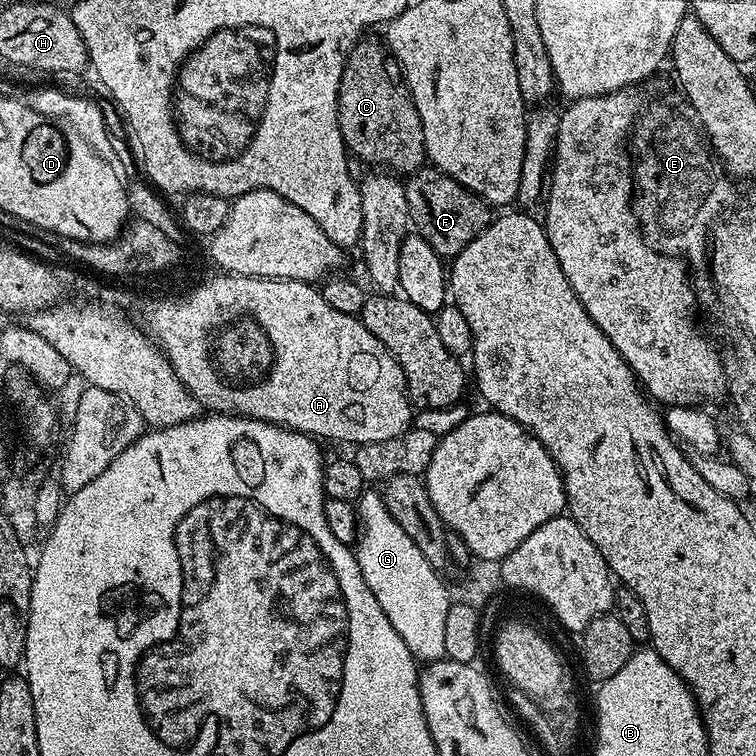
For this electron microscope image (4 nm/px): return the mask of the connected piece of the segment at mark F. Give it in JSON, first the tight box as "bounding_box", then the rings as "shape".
{"bounding_box":[404,166,494,258],"shape":[[[425,166],[411,173],[404,184],[406,190],[406,202],[408,203],[408,218],[415,235],[421,236],[442,258],[454,258],[463,248],[470,246],[478,234],[482,234],[494,219],[494,212],[489,205],[484,203],[481,196],[476,196],[470,190],[466,190],[454,178],[450,178],[445,172],[439,172],[437,168]]]}

